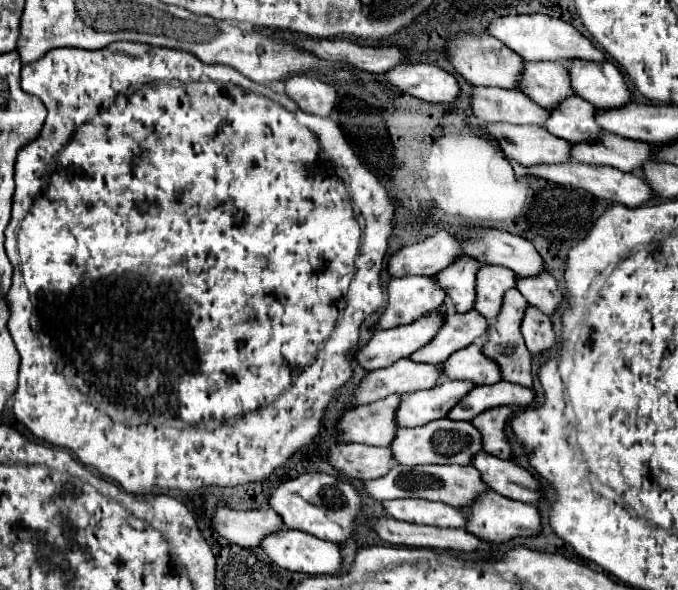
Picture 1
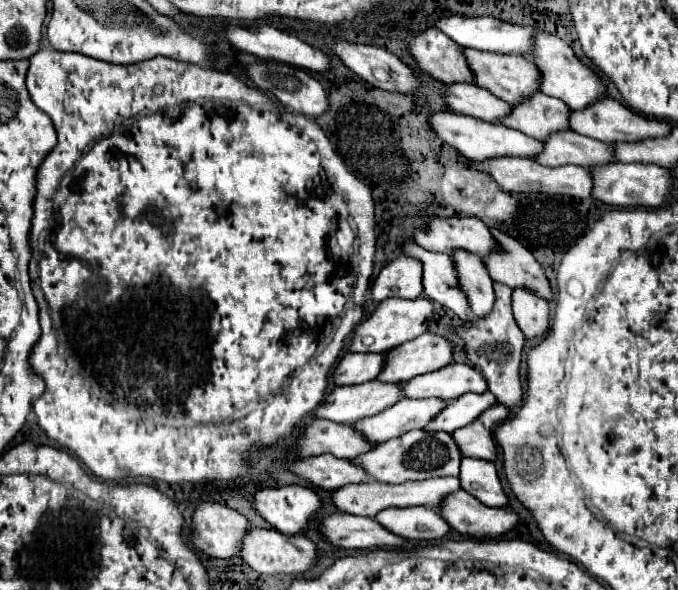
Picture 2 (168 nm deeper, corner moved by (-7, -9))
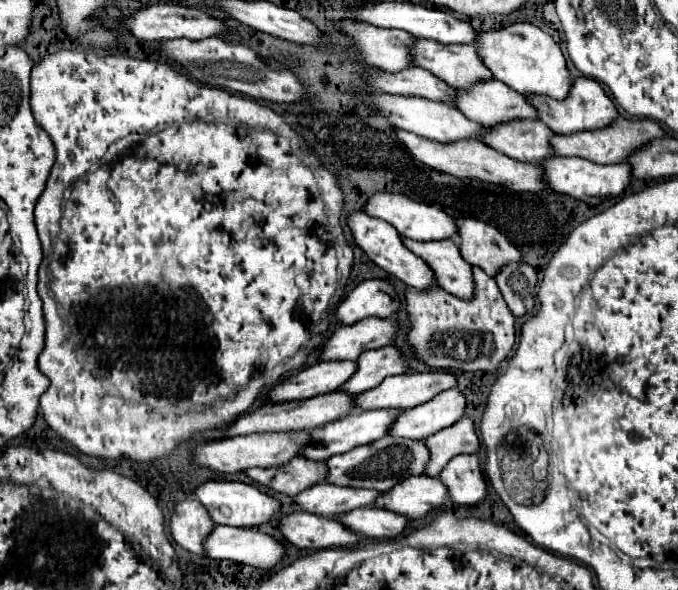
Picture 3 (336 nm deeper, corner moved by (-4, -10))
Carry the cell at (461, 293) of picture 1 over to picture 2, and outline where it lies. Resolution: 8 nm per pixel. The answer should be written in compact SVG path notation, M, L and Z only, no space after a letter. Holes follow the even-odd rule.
M405 243L403 253L423 261L425 295L431 301L451 309L461 321L471 321L471 307L467 307L467 295L459 291L459 277L455 275L451 255L425 251L417 243Z

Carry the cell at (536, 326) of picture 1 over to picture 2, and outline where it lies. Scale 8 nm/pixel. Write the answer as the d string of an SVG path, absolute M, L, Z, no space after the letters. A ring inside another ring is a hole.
M525 289L513 291L513 315L527 339L545 337L549 331L549 305Z

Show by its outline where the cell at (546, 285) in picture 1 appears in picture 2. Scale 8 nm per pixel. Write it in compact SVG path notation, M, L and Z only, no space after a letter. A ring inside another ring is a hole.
M491 229L495 239L501 243L503 253L495 253L485 257L485 265L489 269L489 275L505 283L511 289L523 287L531 291L533 295L539 295L547 303L553 301L553 289L549 279L545 277L541 265L531 255L529 249L525 249L517 239L501 233L499 229Z

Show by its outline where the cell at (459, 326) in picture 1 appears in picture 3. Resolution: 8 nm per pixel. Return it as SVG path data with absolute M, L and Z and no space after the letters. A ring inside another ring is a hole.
M384 346L376 350L362 352L356 360L356 372L350 376L348 384L342 384L344 392L362 394L370 388L376 388L386 376L404 374L404 356L394 346Z

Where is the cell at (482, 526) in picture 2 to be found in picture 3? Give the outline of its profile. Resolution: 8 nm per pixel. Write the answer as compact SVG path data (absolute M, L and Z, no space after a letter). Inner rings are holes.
M410 476L380 496L382 498L376 500L374 508L392 510L406 518L422 518L428 512L450 504L444 484L438 478L428 476Z

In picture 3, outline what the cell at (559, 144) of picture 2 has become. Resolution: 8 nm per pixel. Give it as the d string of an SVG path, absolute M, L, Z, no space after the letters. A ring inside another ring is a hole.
M514 120L512 124L498 124L496 128L492 128L492 132L488 132L488 136L484 136L482 142L488 144L490 148L510 156L512 160L536 164L554 154L550 148L550 142L548 142L550 136L552 136L552 130L540 120Z

